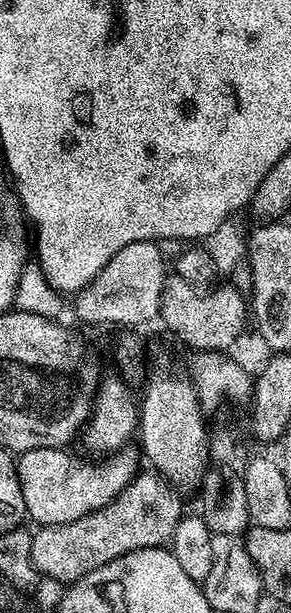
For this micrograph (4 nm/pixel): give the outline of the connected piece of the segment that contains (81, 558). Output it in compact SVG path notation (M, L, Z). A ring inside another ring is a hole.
M140 471L105 506L85 514L68 524L48 524L38 529L33 536L31 557L40 577L60 580L66 586L80 580L85 574L142 548L157 548L166 545L174 534L185 509L179 501L180 493L172 488L158 472Z

